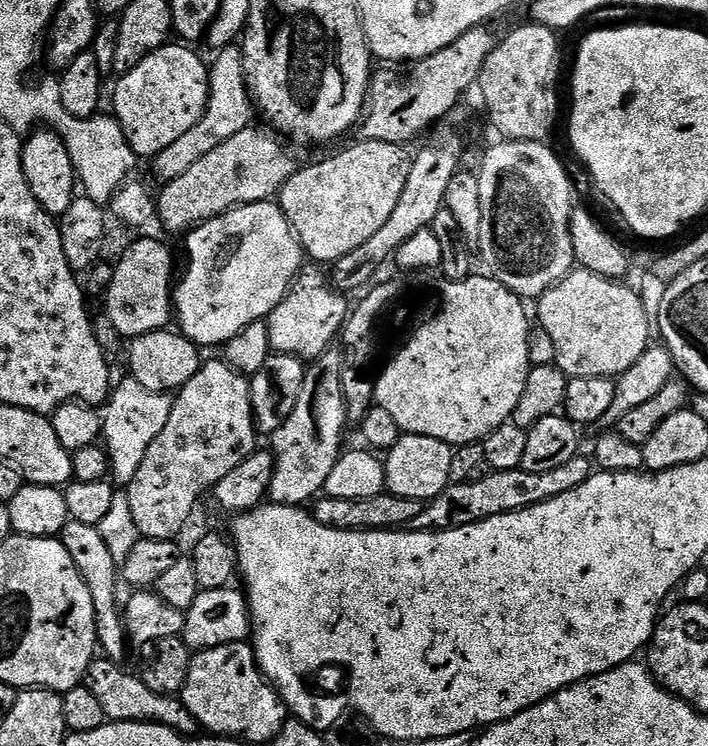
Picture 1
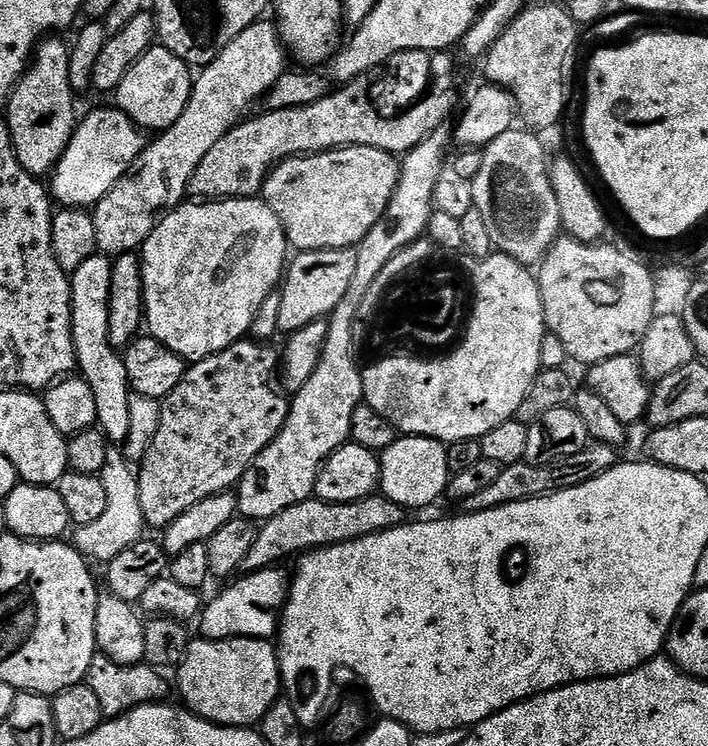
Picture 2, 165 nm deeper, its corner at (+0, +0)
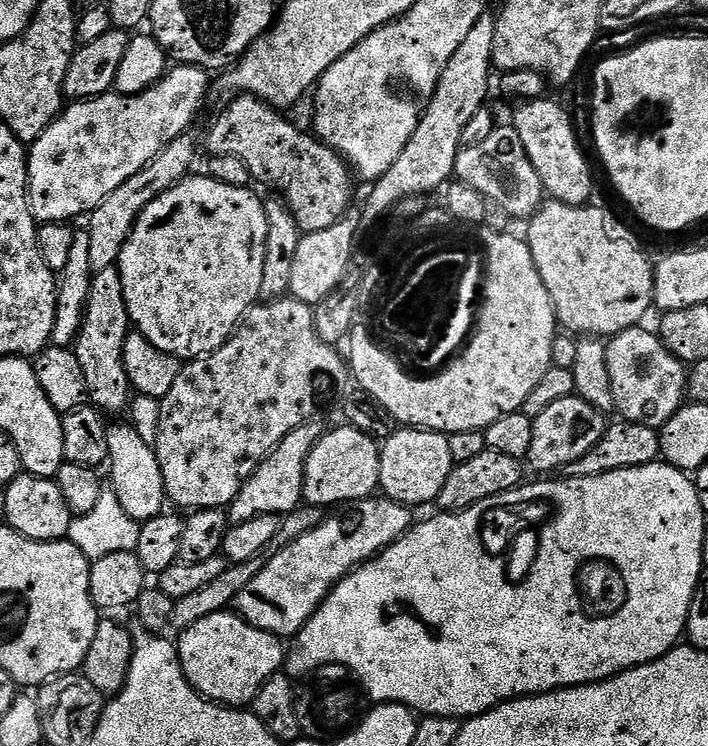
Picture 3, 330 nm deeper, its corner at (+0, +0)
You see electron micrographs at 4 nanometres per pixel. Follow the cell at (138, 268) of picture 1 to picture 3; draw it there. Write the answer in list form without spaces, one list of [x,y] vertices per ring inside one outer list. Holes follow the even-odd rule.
[[[116,266],[99,269],[92,277],[92,289],[84,307],[84,324],[80,327],[74,351],[78,362],[82,362],[91,407],[109,417],[118,415],[123,408],[125,411],[130,404],[130,385],[124,369],[124,347],[129,331],[128,307],[122,294],[120,269]]]

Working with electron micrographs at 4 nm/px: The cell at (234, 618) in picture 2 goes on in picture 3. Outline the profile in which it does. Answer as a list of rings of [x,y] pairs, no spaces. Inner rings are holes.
[[[387,498],[376,499],[355,501],[354,506],[341,511],[344,512],[341,516],[329,515],[314,530],[302,534],[302,538],[271,553],[254,582],[238,594],[235,611],[255,628],[281,638],[297,636],[342,577],[385,552],[412,527],[413,509],[409,505]]]

